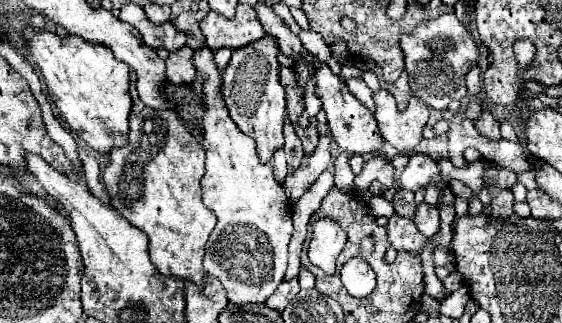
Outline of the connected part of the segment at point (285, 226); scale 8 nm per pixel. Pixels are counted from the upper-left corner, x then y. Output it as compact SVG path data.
M206 46L198 48L192 56L192 64L202 80L204 92L202 146L206 150L206 174L202 178L202 196L204 204L218 218L206 244L204 270L222 282L230 304L246 306L264 302L284 280L288 242L292 236L292 206L282 186L274 182L272 162L260 164L254 140L244 136L228 116L228 108L222 100L222 74L214 62L212 50Z

